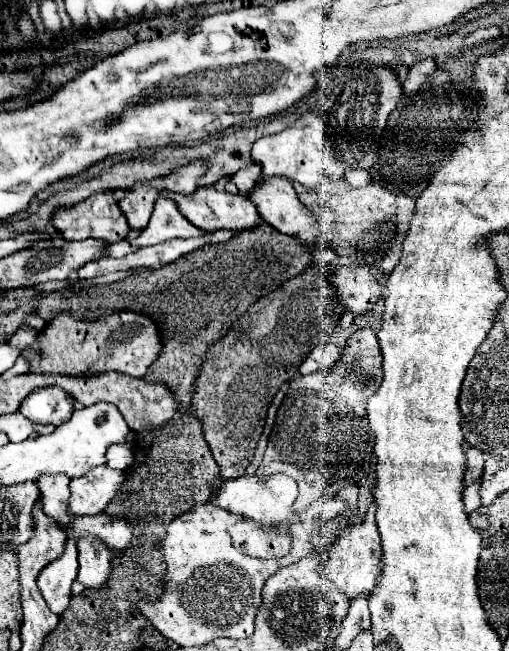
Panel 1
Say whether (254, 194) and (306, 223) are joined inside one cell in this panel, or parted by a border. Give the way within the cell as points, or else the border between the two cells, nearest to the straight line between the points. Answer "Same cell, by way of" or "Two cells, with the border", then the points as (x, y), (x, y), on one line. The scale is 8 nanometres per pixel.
Same cell, by way of (282, 203)

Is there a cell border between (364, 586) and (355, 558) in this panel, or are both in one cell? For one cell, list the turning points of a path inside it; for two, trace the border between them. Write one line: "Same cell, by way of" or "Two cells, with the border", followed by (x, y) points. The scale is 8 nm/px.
Same cell, by way of (356, 572)

